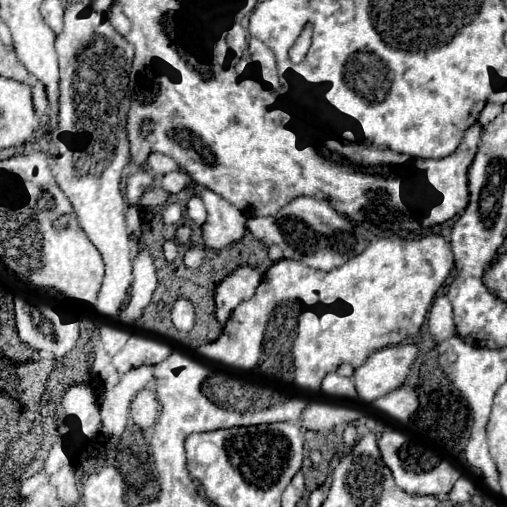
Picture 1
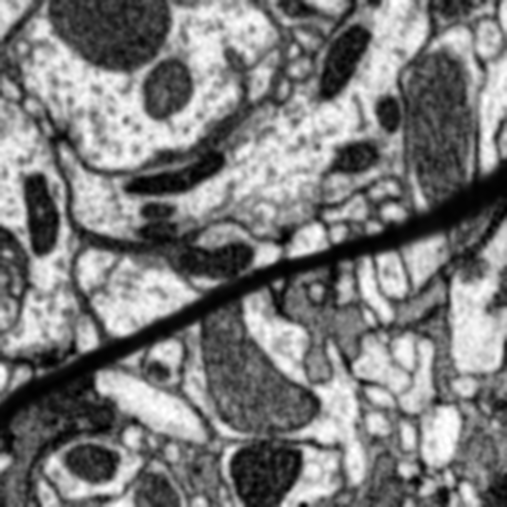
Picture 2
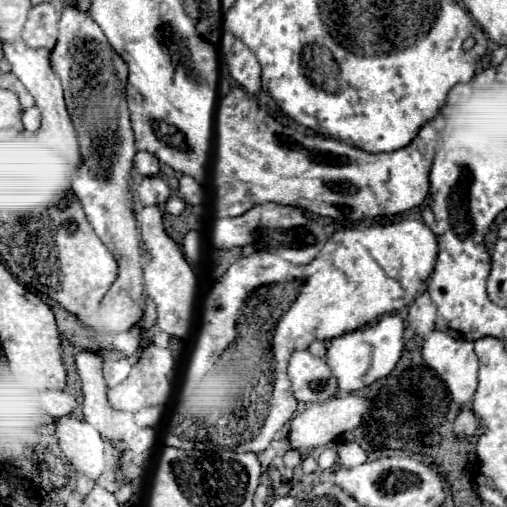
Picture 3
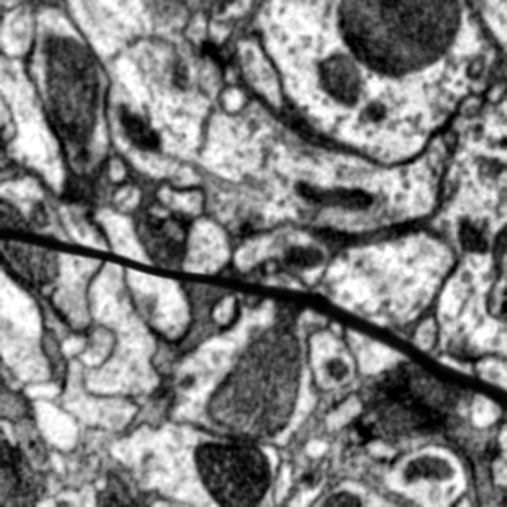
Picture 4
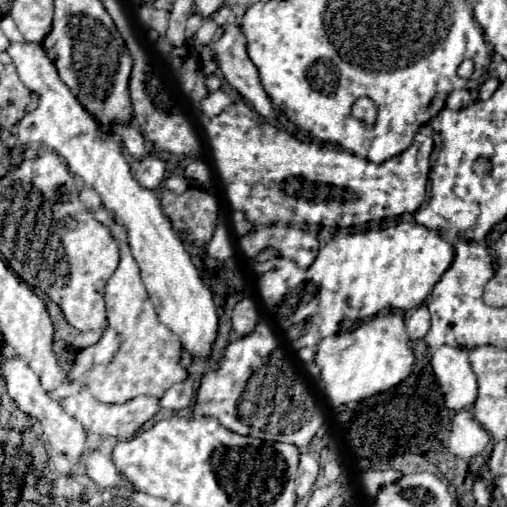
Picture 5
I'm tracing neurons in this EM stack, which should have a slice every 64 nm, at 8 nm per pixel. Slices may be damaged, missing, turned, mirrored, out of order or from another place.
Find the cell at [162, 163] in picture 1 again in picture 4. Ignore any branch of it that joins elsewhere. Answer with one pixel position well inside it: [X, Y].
[116, 171]

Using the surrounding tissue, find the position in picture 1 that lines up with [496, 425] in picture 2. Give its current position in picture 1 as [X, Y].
[26, 399]

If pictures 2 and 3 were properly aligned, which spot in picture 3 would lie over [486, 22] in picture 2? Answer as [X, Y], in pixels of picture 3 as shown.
[46, 11]

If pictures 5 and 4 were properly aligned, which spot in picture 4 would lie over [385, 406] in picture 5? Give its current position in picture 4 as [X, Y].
[409, 379]

